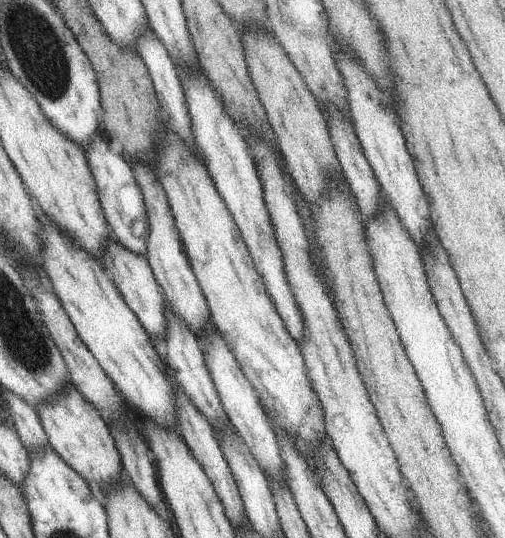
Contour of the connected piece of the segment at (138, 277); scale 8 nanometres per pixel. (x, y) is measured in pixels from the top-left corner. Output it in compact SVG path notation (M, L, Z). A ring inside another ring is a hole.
M108 240L101 256L103 266L108 270L116 288L120 291L124 302L136 315L140 324L145 328L147 335L152 339L165 340L167 323L165 322L166 304L159 284L154 278L152 269L144 255L132 252L125 246L113 240Z

